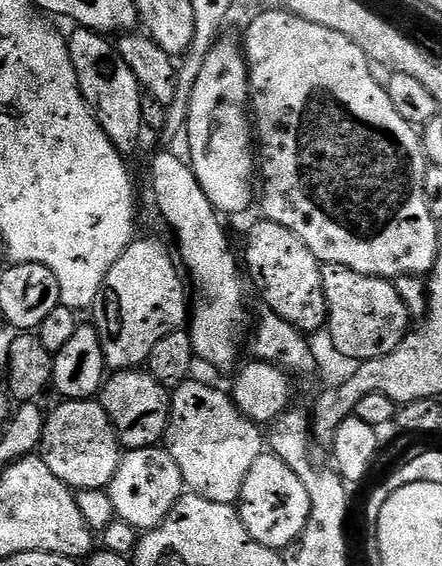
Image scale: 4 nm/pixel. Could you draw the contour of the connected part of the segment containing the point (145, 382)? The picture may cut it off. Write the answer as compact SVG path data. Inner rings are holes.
M146 369L115 371L103 382L100 392L102 408L108 413L108 417L114 426L114 431L118 435L118 442L126 451L157 447L165 440L166 426L170 424L170 397L171 392L162 387L160 381L153 379L149 370Z

